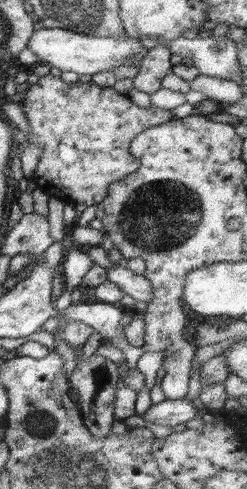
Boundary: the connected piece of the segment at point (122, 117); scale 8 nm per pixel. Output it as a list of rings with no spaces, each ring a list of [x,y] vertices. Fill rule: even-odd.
[[[51,74],[39,77],[38,83],[25,91],[19,104],[28,120],[28,142],[42,147],[34,180],[49,196],[72,204],[100,204],[112,182],[140,168],[141,162],[129,153],[132,139],[147,128],[176,120],[162,108],[139,108],[113,87],[80,81],[66,84]]]

